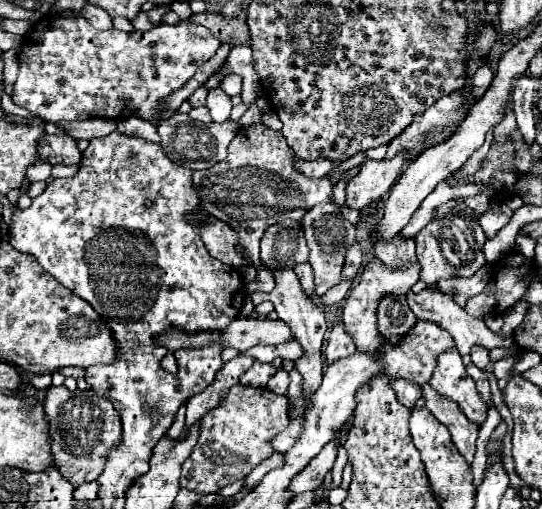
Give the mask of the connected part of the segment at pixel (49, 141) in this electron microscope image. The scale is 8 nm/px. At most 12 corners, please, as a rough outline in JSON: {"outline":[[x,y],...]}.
{"outline":[[44,136],[36,160],[80,164],[82,152],[70,136]]}

